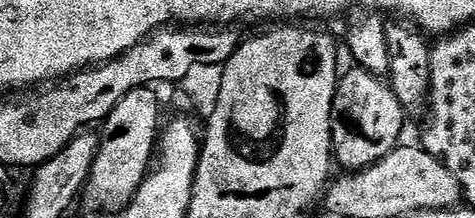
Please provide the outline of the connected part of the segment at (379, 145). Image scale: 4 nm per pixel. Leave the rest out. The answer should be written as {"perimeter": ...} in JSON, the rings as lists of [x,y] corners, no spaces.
{"perimeter":[[[360,67],[350,68],[350,73],[340,78],[333,100],[333,155],[342,170],[368,169],[402,140],[407,114],[395,99],[393,89],[382,78],[371,75]]]}

